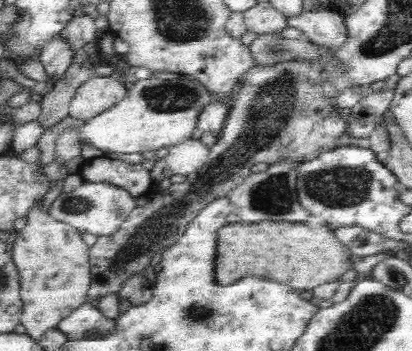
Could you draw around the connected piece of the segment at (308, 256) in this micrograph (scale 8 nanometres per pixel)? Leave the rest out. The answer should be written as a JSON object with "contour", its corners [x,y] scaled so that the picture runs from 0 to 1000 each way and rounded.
{"contour":[[[561,624],[529,655],[529,701],[522,724],[522,803],[553,815],[573,798],[619,789],[670,798],[714,829],[762,826],[791,803],[816,803],[854,766],[852,718],[830,698],[813,661],[796,644],[755,650],[745,635],[660,632],[638,627],[617,638],[587,638]]]}

